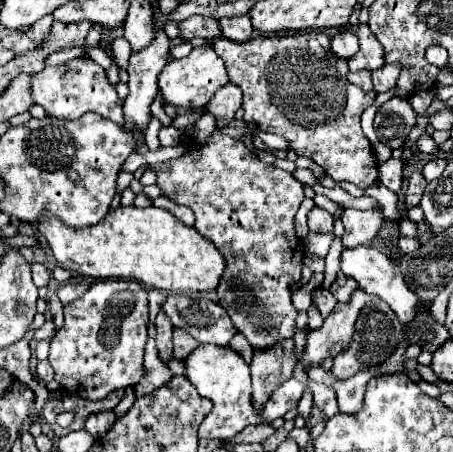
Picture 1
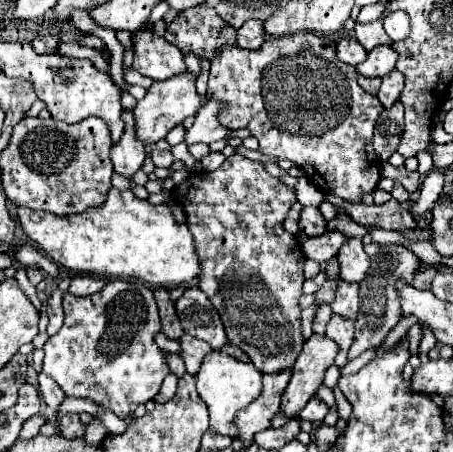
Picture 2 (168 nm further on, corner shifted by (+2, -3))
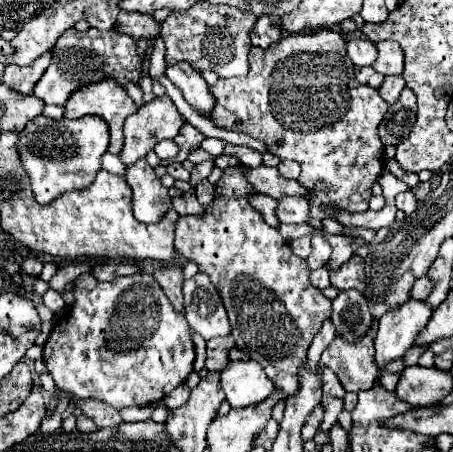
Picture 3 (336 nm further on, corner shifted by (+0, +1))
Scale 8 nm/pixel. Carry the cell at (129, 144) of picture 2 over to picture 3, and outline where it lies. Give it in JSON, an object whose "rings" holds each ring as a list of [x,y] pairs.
{"rings":[[[140,159],[136,165],[126,169],[126,181],[132,189],[132,209],[138,221],[158,223],[172,207],[168,189],[160,183],[160,177],[146,163],[146,159]]]}

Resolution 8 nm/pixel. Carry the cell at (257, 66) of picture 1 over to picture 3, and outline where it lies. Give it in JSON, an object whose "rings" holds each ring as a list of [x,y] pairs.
{"rings":[[[332,29],[292,33],[282,37],[272,49],[252,47],[248,57],[250,73],[246,77],[218,79],[212,87],[212,93],[216,93],[216,113],[212,113],[212,121],[228,131],[240,131],[264,141],[268,151],[282,161],[298,161],[302,167],[300,185],[310,191],[308,203],[314,219],[332,217],[334,211],[366,211],[372,197],[372,183],[378,181],[386,161],[384,145],[378,137],[378,125],[388,111],[388,103],[380,99],[378,89],[356,81],[344,37]]]}

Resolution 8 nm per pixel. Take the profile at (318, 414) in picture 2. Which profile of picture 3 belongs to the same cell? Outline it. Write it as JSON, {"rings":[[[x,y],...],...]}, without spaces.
{"rings":[[[322,367],[320,369],[320,379],[322,379],[322,391],[324,393],[330,393],[330,395],[336,395],[336,397],[344,397],[344,387],[340,385],[336,373],[328,367]]]}

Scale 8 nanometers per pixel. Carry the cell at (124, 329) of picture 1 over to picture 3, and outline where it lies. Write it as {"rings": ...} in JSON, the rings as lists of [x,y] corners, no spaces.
{"rings":[[[92,273],[76,279],[74,307],[58,319],[46,345],[44,363],[56,387],[74,399],[98,399],[116,409],[152,405],[186,381],[196,357],[190,325],[176,311],[150,273],[98,281]]]}

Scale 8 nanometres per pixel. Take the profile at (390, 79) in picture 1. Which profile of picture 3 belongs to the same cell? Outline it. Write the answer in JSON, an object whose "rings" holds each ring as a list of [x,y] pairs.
{"rings":[[[392,75],[392,77],[386,77],[384,79],[384,83],[382,83],[382,87],[378,89],[380,91],[380,97],[388,103],[388,105],[392,105],[392,103],[396,103],[398,101],[398,97],[400,97],[400,91],[404,89],[404,79],[402,77],[396,77],[396,75]]]}

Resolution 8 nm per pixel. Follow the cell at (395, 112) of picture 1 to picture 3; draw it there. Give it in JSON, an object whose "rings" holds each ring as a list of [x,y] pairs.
{"rings":[[[404,87],[400,99],[388,107],[384,121],[380,123],[380,139],[384,145],[398,145],[410,133],[416,123],[416,95]]]}

